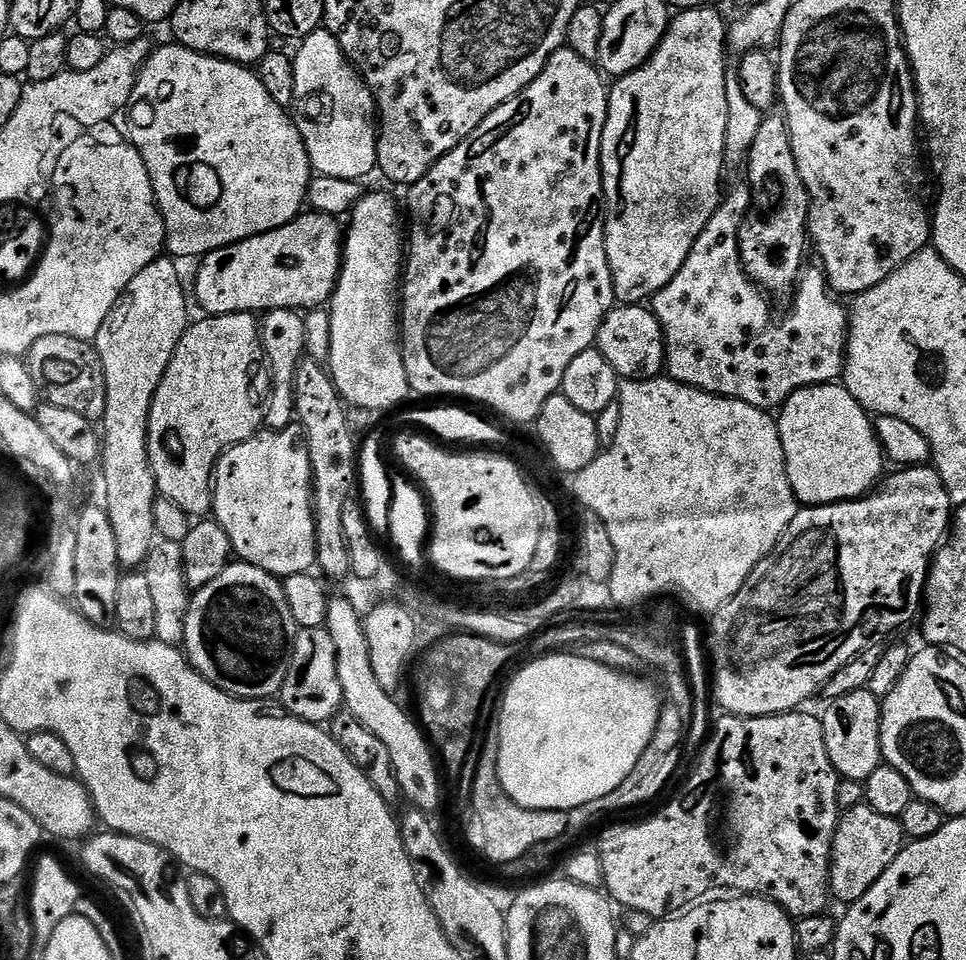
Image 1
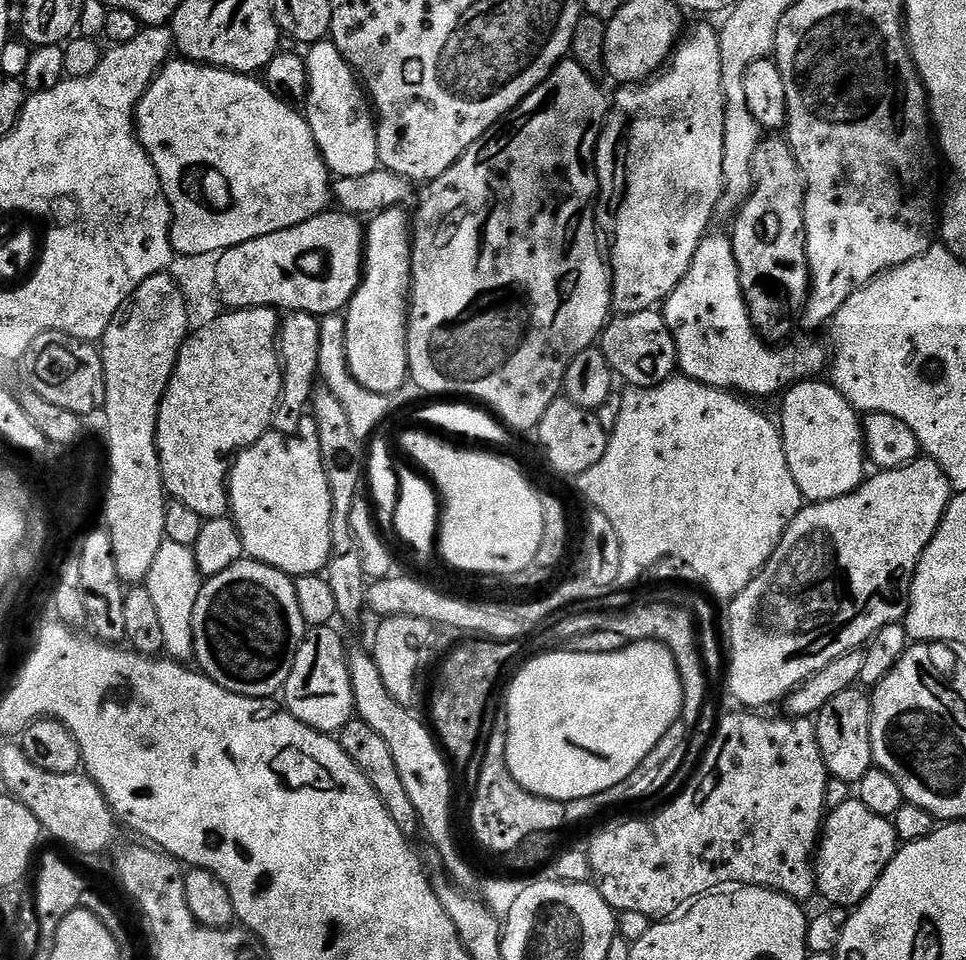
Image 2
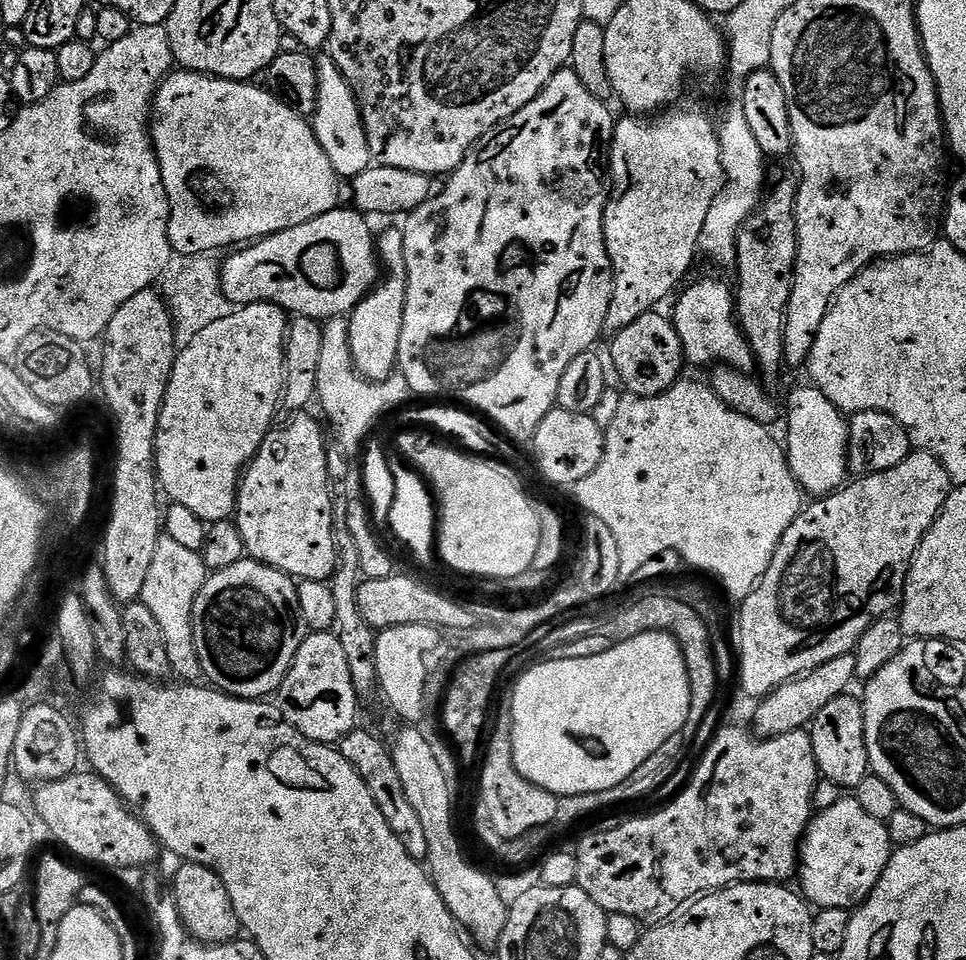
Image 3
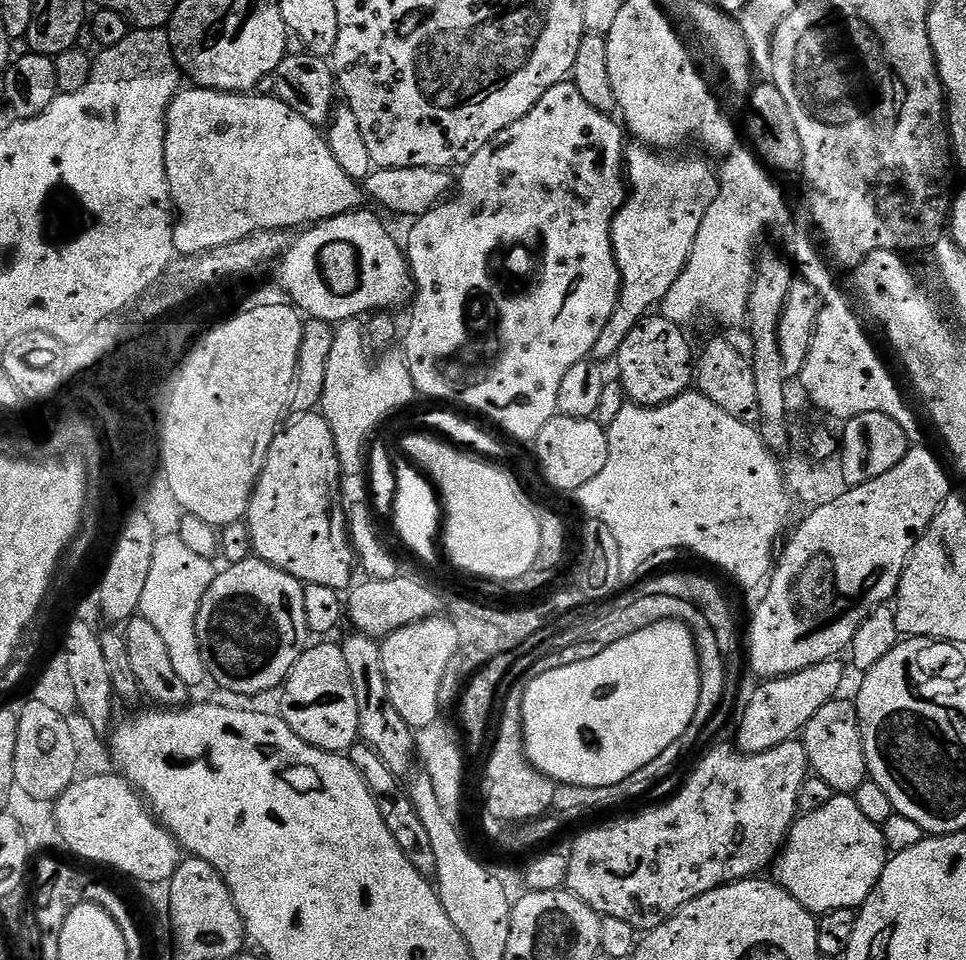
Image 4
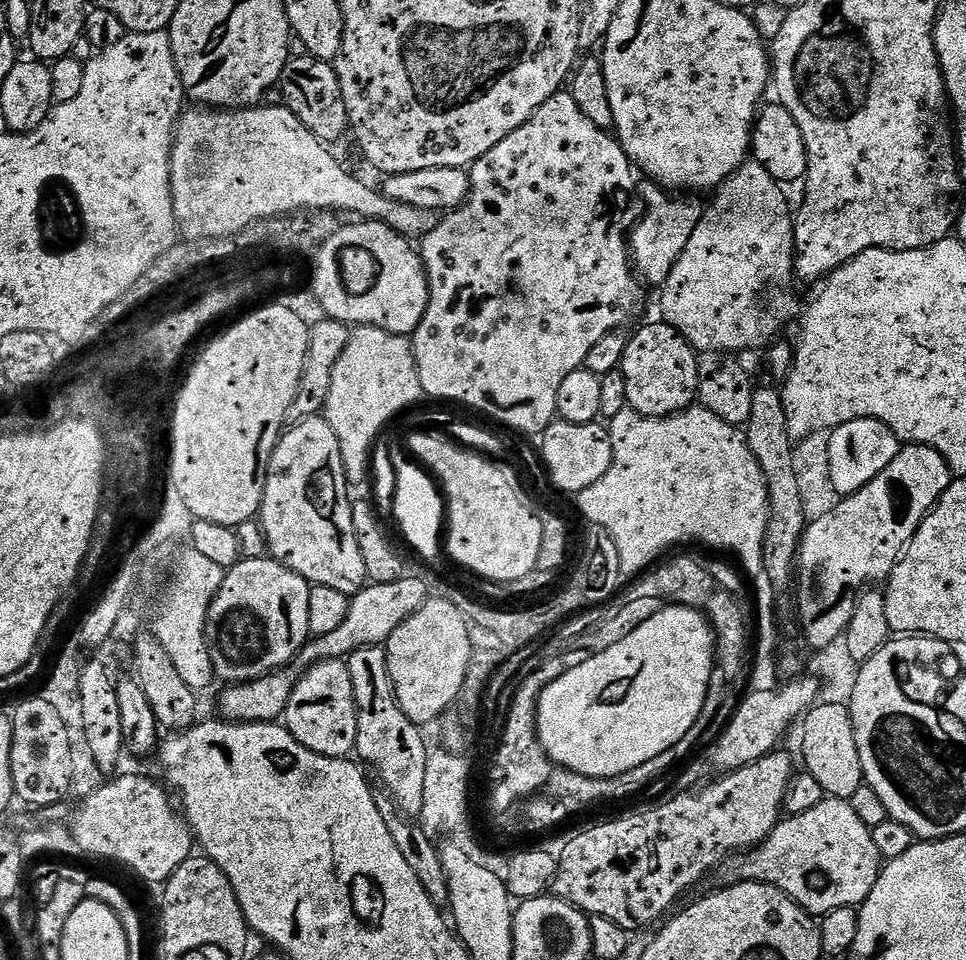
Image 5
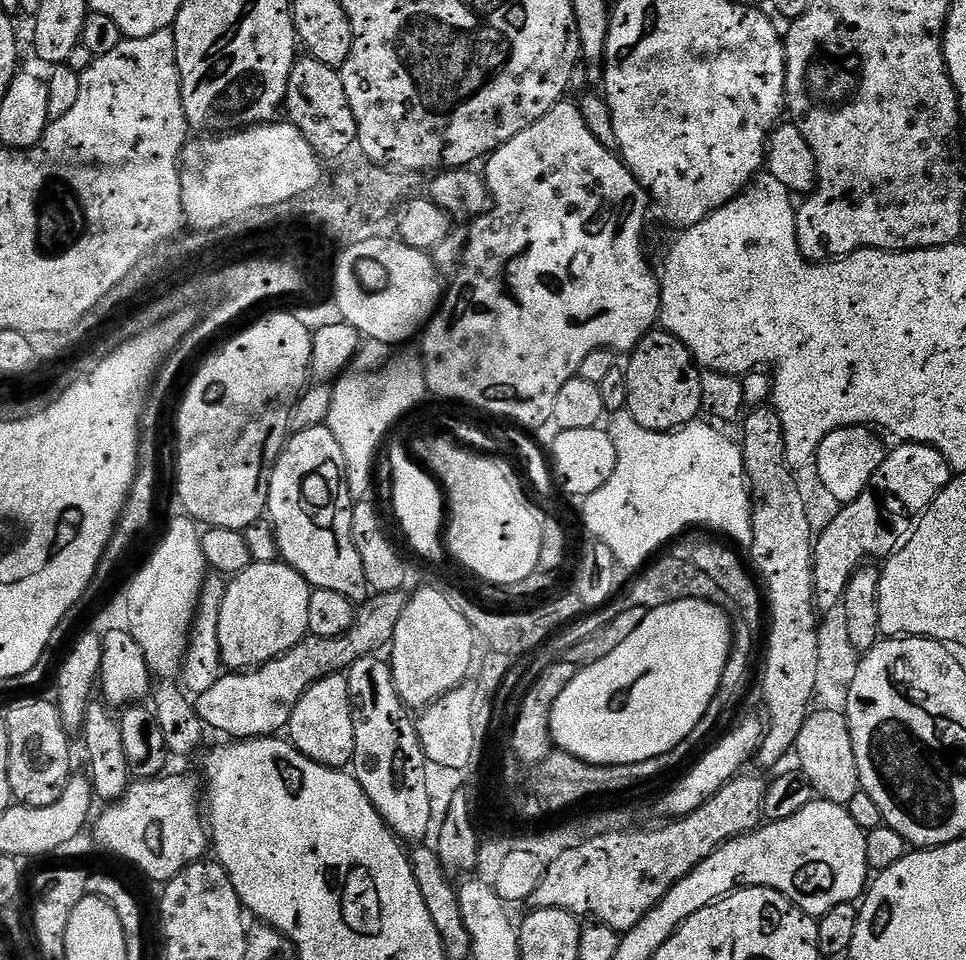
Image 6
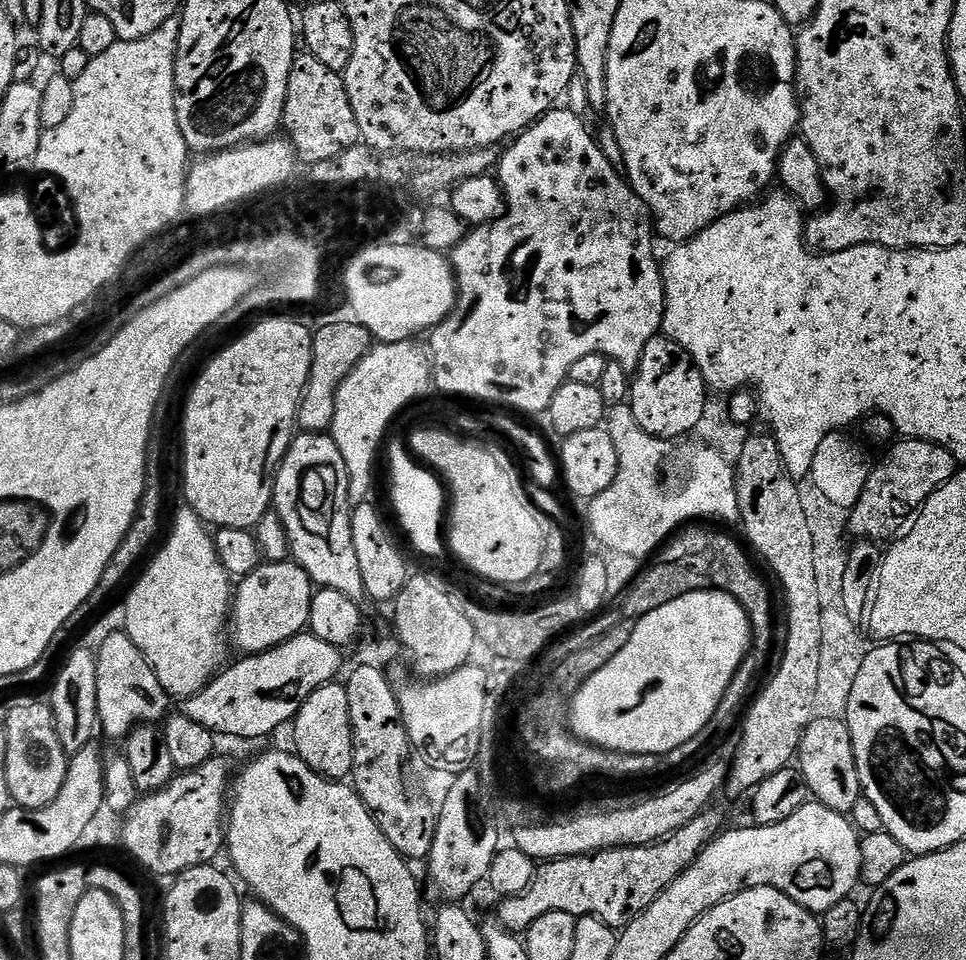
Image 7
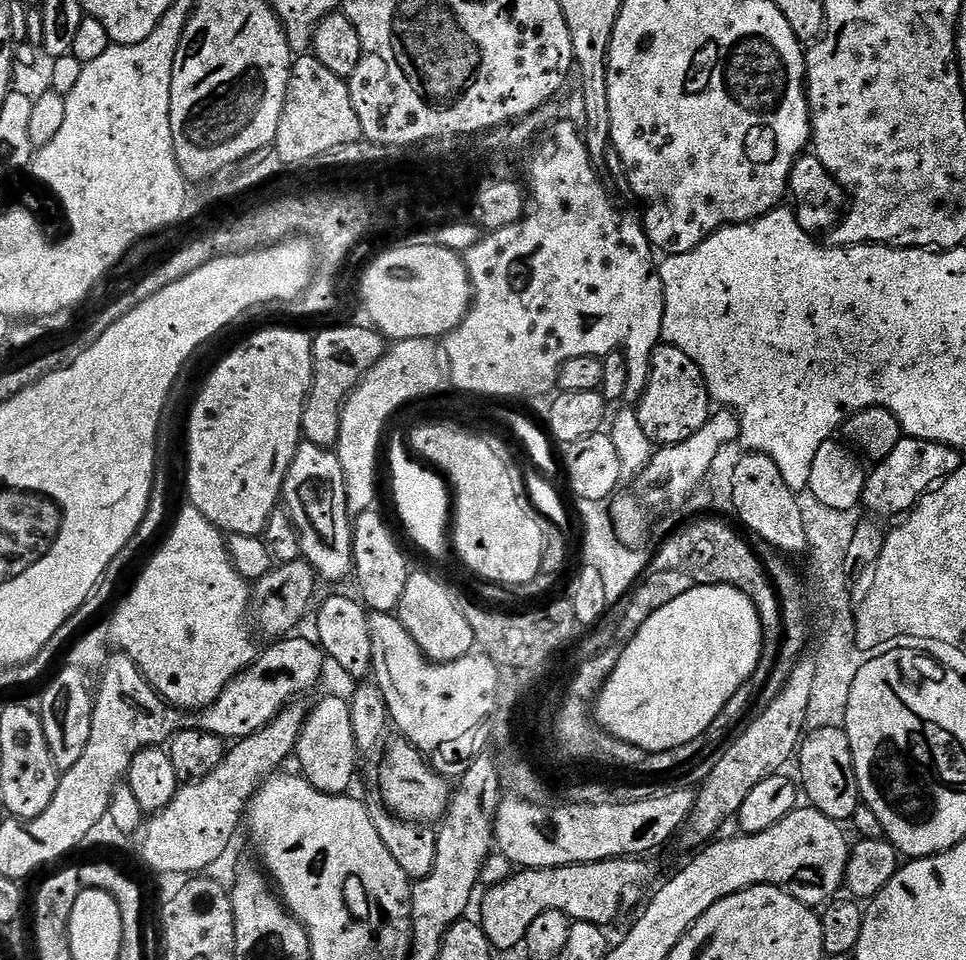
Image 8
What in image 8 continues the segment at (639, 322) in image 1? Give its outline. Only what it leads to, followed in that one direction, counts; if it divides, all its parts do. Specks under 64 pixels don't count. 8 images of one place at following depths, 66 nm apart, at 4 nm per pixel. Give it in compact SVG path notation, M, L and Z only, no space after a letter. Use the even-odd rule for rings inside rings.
M661 343L652 356L652 369L650 370L648 385L644 391L644 397L642 397L636 408L636 417L646 434L646 438L656 446L682 443L690 438L692 434L701 430L702 426L706 425L713 408L714 401L708 395L708 387L700 367L686 354L682 354L682 350L678 350L669 344Z

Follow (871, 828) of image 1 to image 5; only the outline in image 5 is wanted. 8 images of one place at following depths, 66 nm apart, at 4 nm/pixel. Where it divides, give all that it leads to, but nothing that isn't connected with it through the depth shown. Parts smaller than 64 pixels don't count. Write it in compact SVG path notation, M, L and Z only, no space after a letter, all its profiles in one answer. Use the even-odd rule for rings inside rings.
M825 798L814 806L814 810L806 810L797 816L785 815L771 834L757 848L747 852L729 855L720 865L718 877L720 884L773 884L782 890L795 904L809 914L823 914L835 908L856 908L874 890L874 882L878 882L882 867L882 857L878 854L878 846L874 846L872 830L854 814L854 806L847 800Z

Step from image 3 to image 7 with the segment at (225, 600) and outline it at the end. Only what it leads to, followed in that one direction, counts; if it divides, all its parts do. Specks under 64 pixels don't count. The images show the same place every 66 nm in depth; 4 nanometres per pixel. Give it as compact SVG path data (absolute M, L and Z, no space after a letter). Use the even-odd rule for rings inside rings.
M261 563L254 574L243 577L235 585L230 613L231 643L235 647L237 644L241 653L255 654L269 651L303 633L308 628L313 595L313 582L300 564Z

